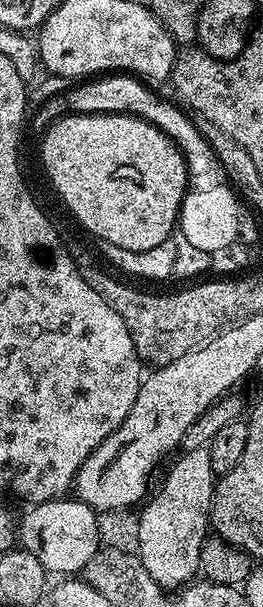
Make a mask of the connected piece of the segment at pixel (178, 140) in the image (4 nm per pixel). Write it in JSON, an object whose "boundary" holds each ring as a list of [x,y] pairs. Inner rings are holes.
{"boundary":[[[104,74],[72,87],[76,86],[77,88],[72,88],[69,92],[46,101],[37,112],[35,109],[31,113],[30,124],[31,127],[33,124],[37,128],[37,133],[47,132],[49,126],[61,116],[115,116],[117,114],[135,116],[137,120],[145,120],[146,123],[152,124],[159,132],[172,139],[173,144],[184,156],[184,166],[188,170],[217,172],[221,167],[219,154],[212,149],[211,142],[200,133],[201,125],[179,103],[171,104],[170,101],[163,100],[158,93],[151,92],[147,88],[149,85],[143,79],[132,74]]]}

